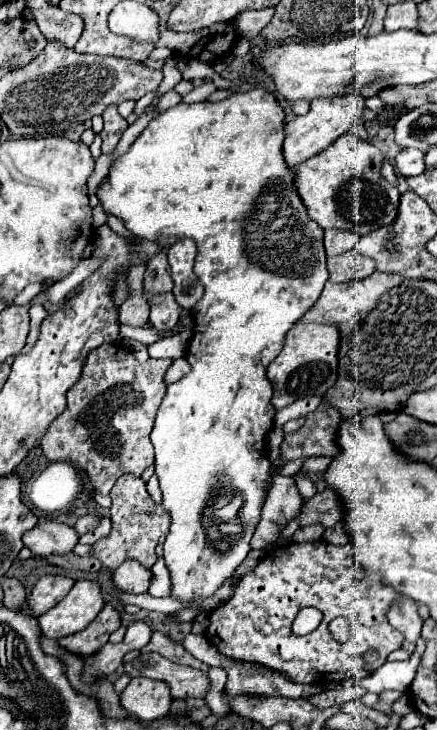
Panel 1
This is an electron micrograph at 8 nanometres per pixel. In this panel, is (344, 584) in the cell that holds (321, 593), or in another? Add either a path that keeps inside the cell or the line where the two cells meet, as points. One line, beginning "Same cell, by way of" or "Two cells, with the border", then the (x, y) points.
Same cell, by way of (337, 586)

